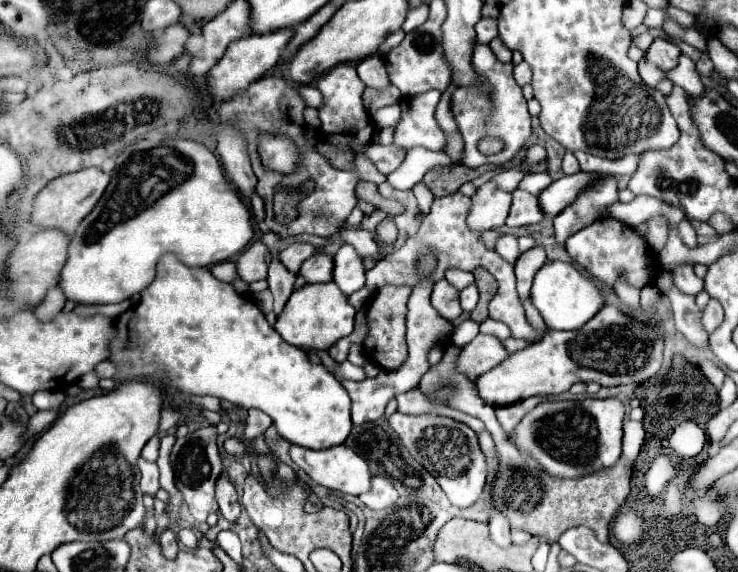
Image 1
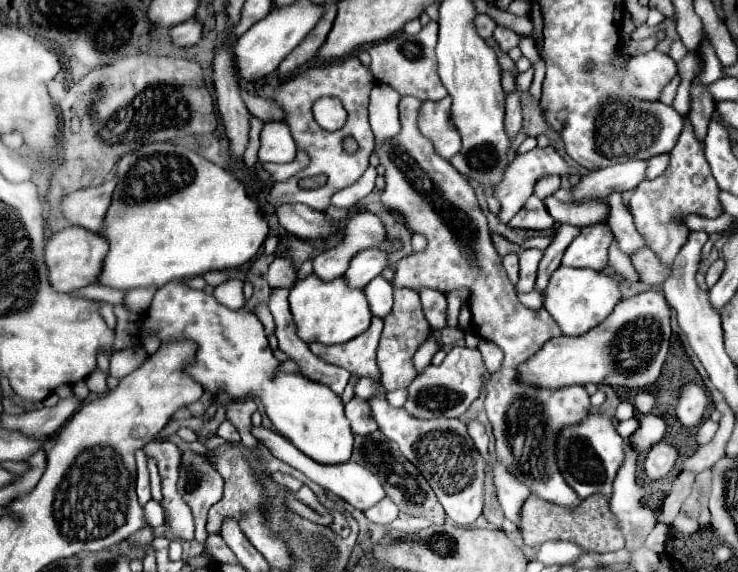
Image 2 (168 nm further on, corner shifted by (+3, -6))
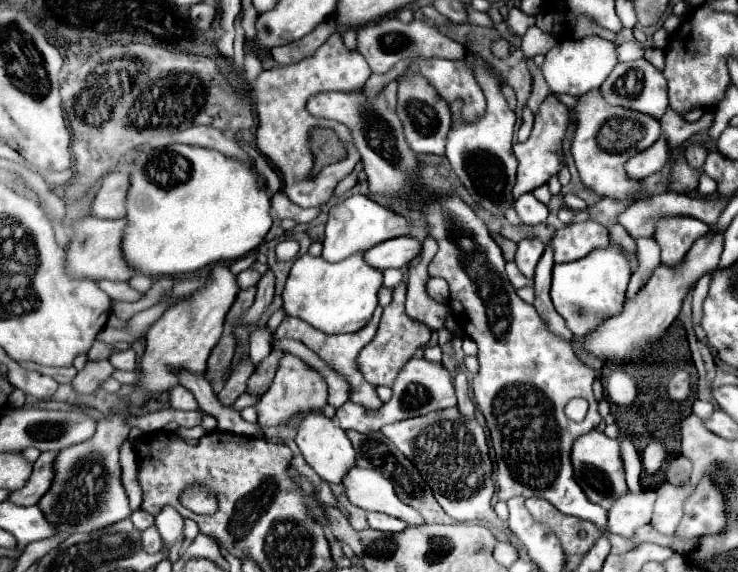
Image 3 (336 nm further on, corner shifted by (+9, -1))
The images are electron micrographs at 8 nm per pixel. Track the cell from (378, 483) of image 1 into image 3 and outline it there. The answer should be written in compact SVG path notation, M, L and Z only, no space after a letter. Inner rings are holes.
M368 512L368 524L374 530L380 532L402 532L406 528L406 522L400 518L390 518L388 514L378 514L378 512Z

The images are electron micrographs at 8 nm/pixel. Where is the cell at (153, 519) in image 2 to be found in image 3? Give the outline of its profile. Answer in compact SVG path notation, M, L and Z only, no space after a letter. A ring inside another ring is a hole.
M141 508L132 512L130 520L134 524L134 527L141 531L154 524L154 517Z

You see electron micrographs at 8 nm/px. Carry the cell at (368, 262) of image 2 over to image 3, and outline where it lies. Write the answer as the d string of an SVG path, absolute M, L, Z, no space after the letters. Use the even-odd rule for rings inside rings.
M402 236L402 238L392 238L392 240L372 246L370 250L364 252L364 258L376 270L402 268L404 264L414 260L420 254L420 250L422 250L422 246L418 240L414 240L410 236Z

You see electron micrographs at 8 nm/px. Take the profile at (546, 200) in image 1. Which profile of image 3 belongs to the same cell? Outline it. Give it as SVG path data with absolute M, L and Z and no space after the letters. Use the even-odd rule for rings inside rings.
M662 136L654 146L650 146L644 152L638 152L636 156L632 156L626 162L626 174L628 174L628 178L642 180L642 178L658 172L666 164L666 160L668 160L668 146Z

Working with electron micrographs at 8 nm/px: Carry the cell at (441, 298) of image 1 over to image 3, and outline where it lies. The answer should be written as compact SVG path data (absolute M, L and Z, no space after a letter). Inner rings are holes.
M428 236L422 244L422 258L416 266L408 270L408 300L406 300L406 314L418 322L424 322L430 330L440 330L444 326L444 318L448 314L448 306L436 302L426 292L428 272L426 266L436 254L436 242Z

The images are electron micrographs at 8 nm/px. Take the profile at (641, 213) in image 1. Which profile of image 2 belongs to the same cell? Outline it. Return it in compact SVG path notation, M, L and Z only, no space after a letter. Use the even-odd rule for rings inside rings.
M546 197L544 205L548 213L568 225L584 227L584 225L594 225L594 223L606 223L610 207L604 201L586 201L586 203L562 203L556 197Z

